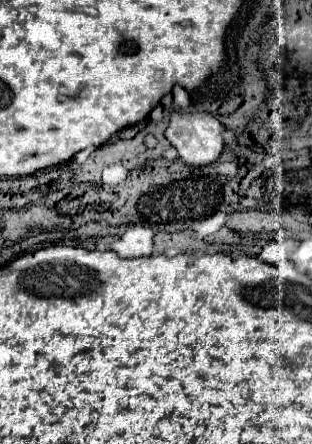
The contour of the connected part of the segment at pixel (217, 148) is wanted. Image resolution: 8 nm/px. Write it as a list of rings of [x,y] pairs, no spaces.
[[[173,111],[165,137],[187,165],[203,167],[217,161],[223,151],[221,129],[223,125],[211,113]]]

